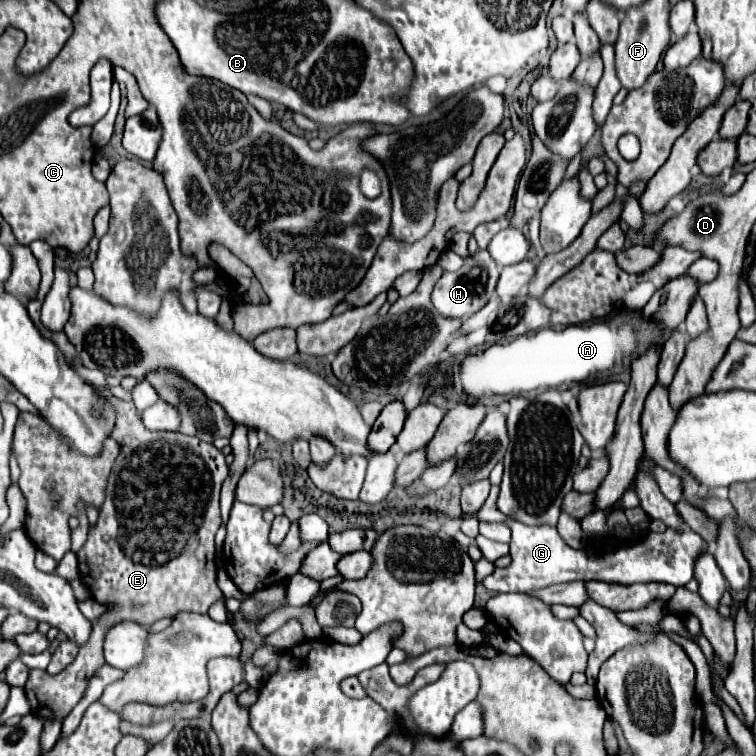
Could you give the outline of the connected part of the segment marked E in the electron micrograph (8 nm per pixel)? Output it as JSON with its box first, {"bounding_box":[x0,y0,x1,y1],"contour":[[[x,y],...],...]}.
{"bounding_box":[24,386,228,720],"contour":[[[96,386],[96,390],[100,390],[104,394],[104,398],[108,398],[108,402],[112,402],[116,406],[116,430],[112,430],[110,438],[114,438],[116,442],[120,442],[120,458],[116,458],[114,466],[112,466],[112,474],[108,478],[108,494],[104,498],[104,504],[100,506],[100,516],[98,516],[98,522],[94,526],[88,528],[88,540],[84,542],[84,546],[78,550],[78,572],[80,572],[80,582],[90,590],[90,596],[92,600],[100,602],[100,604],[106,604],[108,610],[100,616],[100,620],[92,626],[92,634],[88,638],[88,642],[84,642],[84,646],[80,646],[80,652],[78,656],[74,658],[72,664],[68,664],[60,674],[48,674],[46,670],[30,670],[28,674],[28,682],[24,686],[26,690],[26,696],[28,696],[28,702],[32,706],[32,714],[40,716],[40,718],[48,718],[48,720],[64,720],[70,710],[80,702],[84,690],[86,690],[86,684],[88,684],[88,678],[94,674],[96,668],[100,668],[104,664],[104,658],[102,658],[102,644],[104,644],[104,636],[106,632],[116,624],[116,622],[126,622],[126,620],[132,620],[132,622],[140,622],[142,626],[150,626],[152,622],[160,620],[160,618],[168,618],[168,616],[174,616],[178,614],[180,610],[186,610],[186,612],[208,612],[208,608],[222,600],[226,602],[224,594],[220,592],[218,584],[216,584],[216,566],[214,566],[214,534],[216,530],[220,528],[222,524],[222,516],[220,516],[220,488],[222,488],[222,482],[224,478],[228,476],[228,464],[224,460],[224,454],[214,446],[214,444],[208,444],[208,442],[202,442],[194,436],[186,436],[182,432],[152,432],[152,430],[146,430],[144,424],[138,420],[138,410],[134,408],[132,402],[126,402],[126,400],[120,400],[116,398],[108,388],[100,388]]]}

